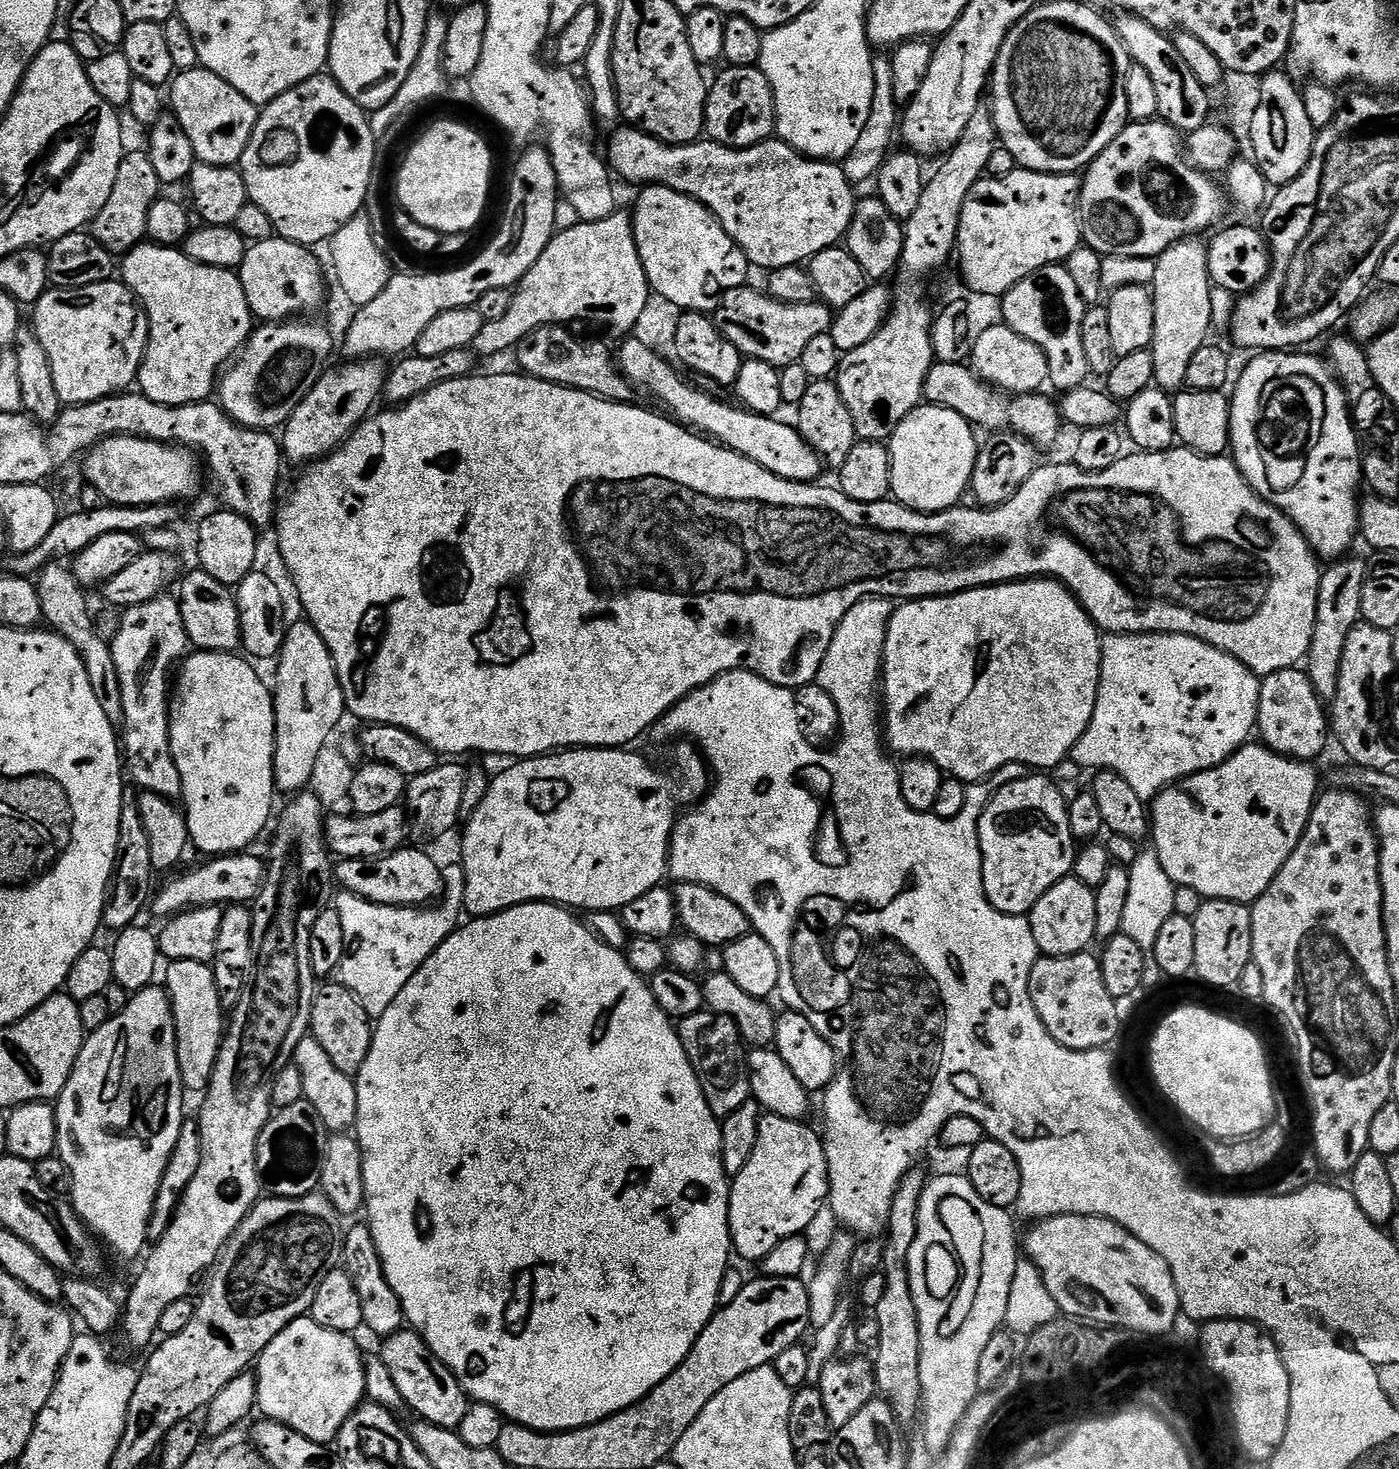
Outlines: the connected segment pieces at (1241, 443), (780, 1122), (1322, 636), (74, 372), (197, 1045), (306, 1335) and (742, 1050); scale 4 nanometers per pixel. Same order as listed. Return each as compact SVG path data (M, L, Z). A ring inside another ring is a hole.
M1268 350L1263 354L1256 354L1252 361L1244 368L1244 373L1235 381L1230 392L1232 402L1232 413L1230 414L1230 434L1232 443L1230 445L1231 455L1240 467L1240 473L1246 478L1246 482L1265 500L1270 502L1278 510L1291 518L1300 532L1308 539L1308 545L1317 557L1332 556L1328 558L1340 558L1355 540L1358 540L1358 529L1360 526L1360 501L1362 496L1362 477L1360 474L1360 438L1354 423L1353 413L1348 413L1350 401L1343 384L1336 379L1331 367L1323 359L1316 356L1307 356L1304 350Z
M761 1115L758 1146L750 1162L730 1180L728 1225L737 1257L764 1260L784 1239L807 1233L820 1207L825 1207L830 1189L824 1141L819 1131L806 1125L804 1120Z
M1340 558L1323 569L1318 586L1318 610L1314 622L1314 634L1310 638L1310 650L1306 657L1306 671L1321 701L1331 702L1338 690L1338 674L1342 670L1342 650L1346 650L1346 638L1350 630L1361 623L1360 607L1365 580L1366 564L1362 560Z
M119 279L81 288L53 288L42 294L30 321L54 374L61 405L89 404L131 389L148 345L148 316Z
M174 960L167 965L168 984L166 991L168 1001L172 1004L172 1013L176 1023L176 1053L178 1054L178 1070L189 1093L203 1093L212 1080L216 1059L220 1053L220 1046L226 1035L226 1009L220 1004L218 998L218 986L214 982L214 974L209 965L202 962L186 962L185 960Z
M308 1314L290 1322L266 1346L255 1365L259 1411L314 1442L331 1445L346 1418L366 1400L366 1356L360 1353L356 1339L347 1332L318 1326Z
M701 1010L681 1019L678 1031L688 1061L691 1062L694 1074L702 1086L702 1094L715 1116L723 1118L734 1114L738 1106L753 1099L752 1083L748 1073L749 1049L734 1018L711 1010Z

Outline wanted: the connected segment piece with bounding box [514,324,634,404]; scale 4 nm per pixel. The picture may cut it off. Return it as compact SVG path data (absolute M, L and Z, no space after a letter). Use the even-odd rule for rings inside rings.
M547 324L545 328L539 328L531 332L514 349L514 357L520 363L519 371L532 377L533 380L545 380L551 384L560 384L563 388L577 388L579 392L588 392L592 396L600 396L604 400L614 400L618 404L629 403L633 399L634 385L625 378L620 371L617 357L600 340L579 340L572 336L573 329L568 326Z

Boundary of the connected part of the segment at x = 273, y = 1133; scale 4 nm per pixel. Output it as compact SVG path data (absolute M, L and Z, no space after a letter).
M302 1099L294 1102L294 1106L279 1109L262 1130L256 1147L256 1169L263 1191L269 1197L278 1198L313 1195L320 1187L329 1135L322 1118L318 1118L318 1110L314 1110L308 1100Z

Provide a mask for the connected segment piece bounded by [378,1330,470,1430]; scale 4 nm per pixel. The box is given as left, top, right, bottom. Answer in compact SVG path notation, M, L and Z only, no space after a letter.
M401 1330L383 1341L384 1349L378 1352L380 1360L386 1362L386 1370L390 1370L390 1378L394 1378L394 1386L400 1392L401 1401L416 1411L421 1420L439 1428L459 1429L462 1418L466 1418L470 1400L458 1378L442 1363L426 1346L420 1333L415 1330Z

